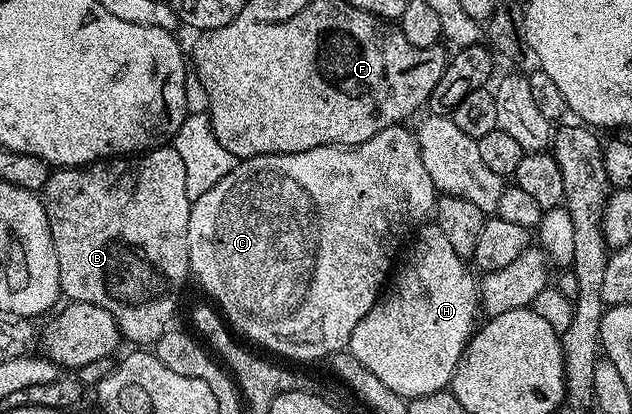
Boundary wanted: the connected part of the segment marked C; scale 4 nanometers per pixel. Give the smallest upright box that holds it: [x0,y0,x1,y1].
[188,124,438,361]

